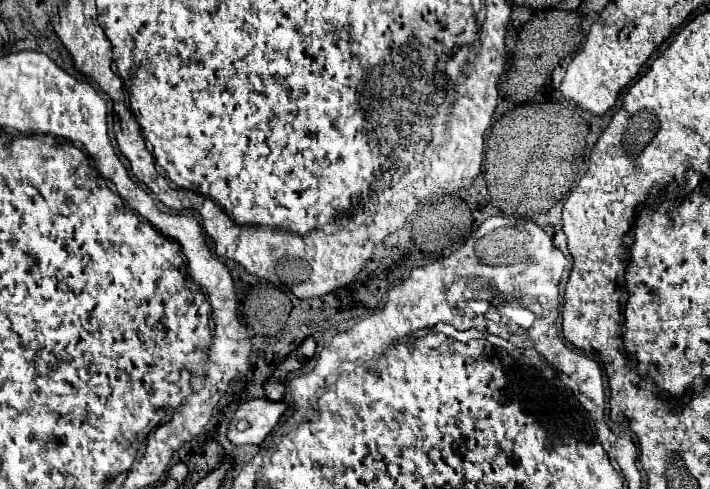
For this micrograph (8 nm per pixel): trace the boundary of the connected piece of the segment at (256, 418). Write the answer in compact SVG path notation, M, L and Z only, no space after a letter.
M268 398L248 400L240 404L232 416L228 424L228 440L234 446L262 444L262 440L278 424L284 412L286 412L284 402L272 402Z

